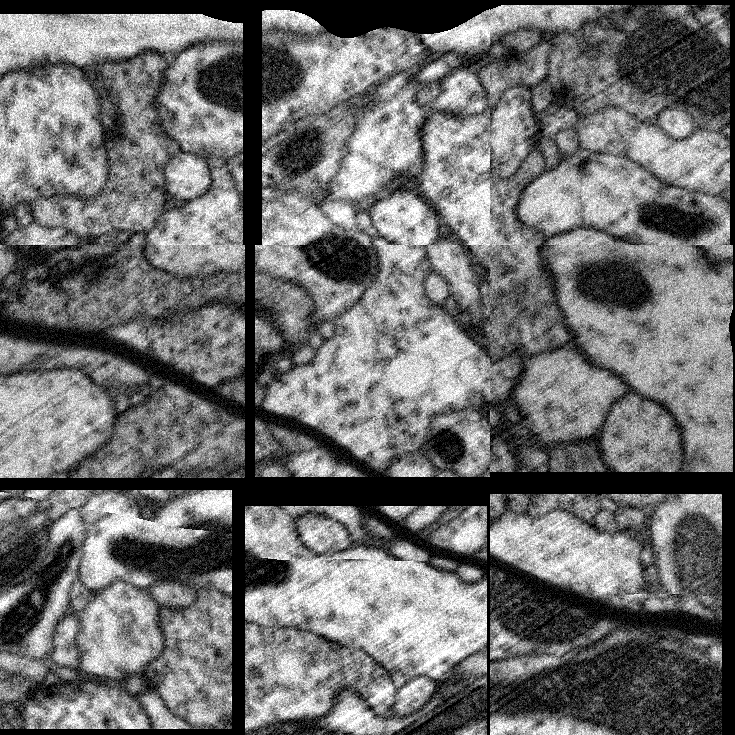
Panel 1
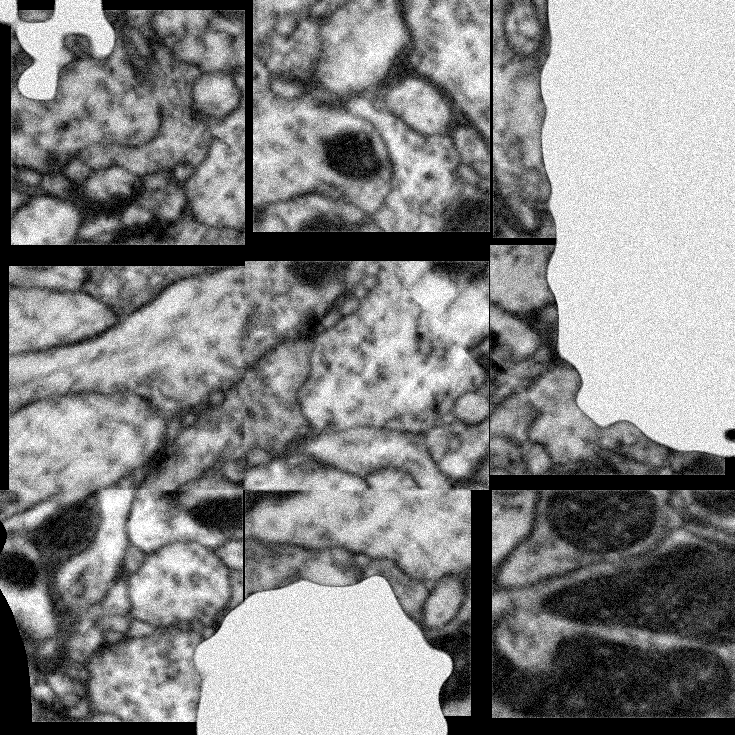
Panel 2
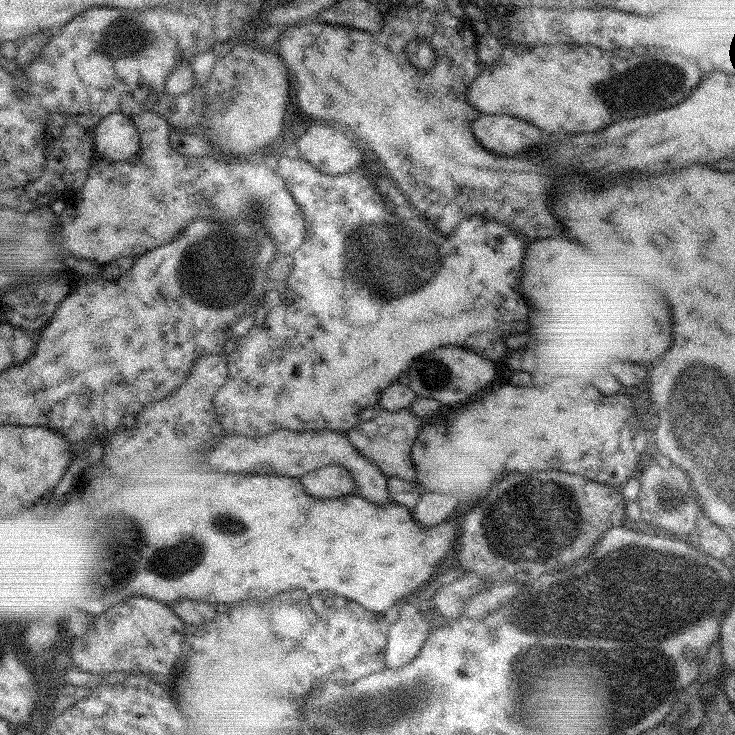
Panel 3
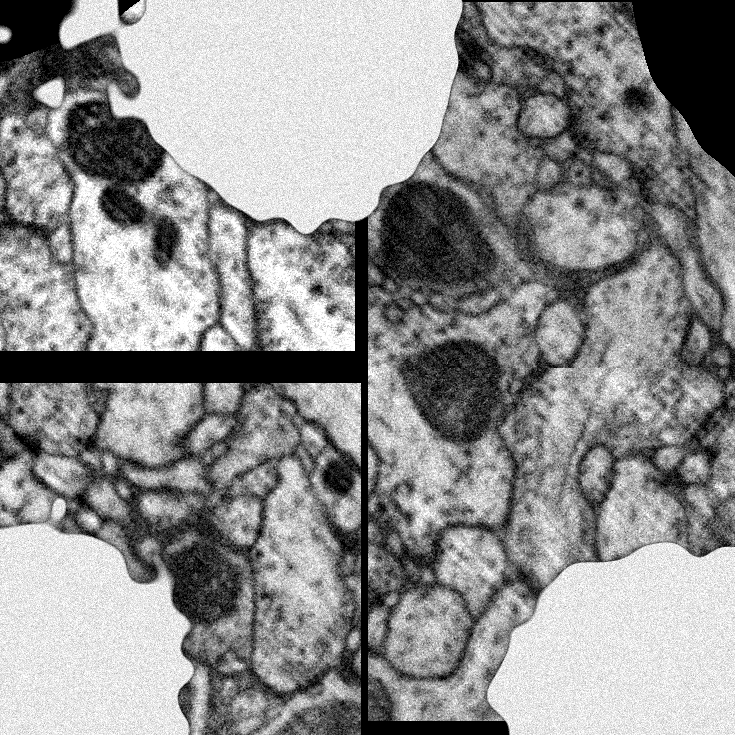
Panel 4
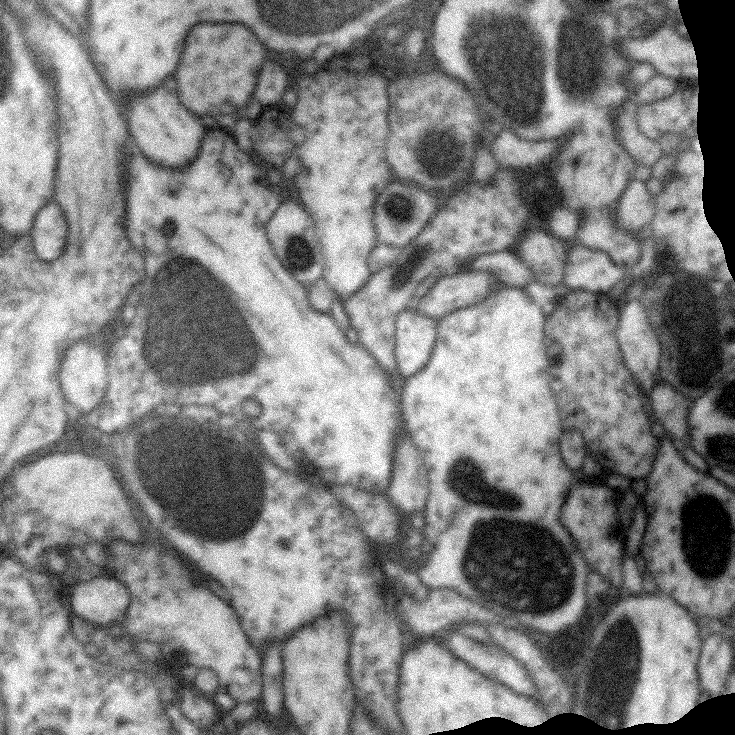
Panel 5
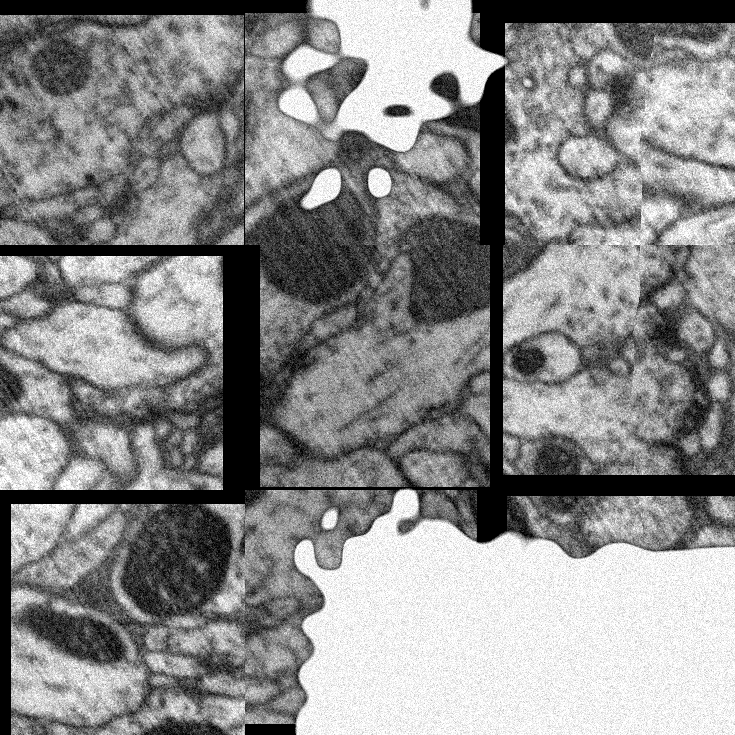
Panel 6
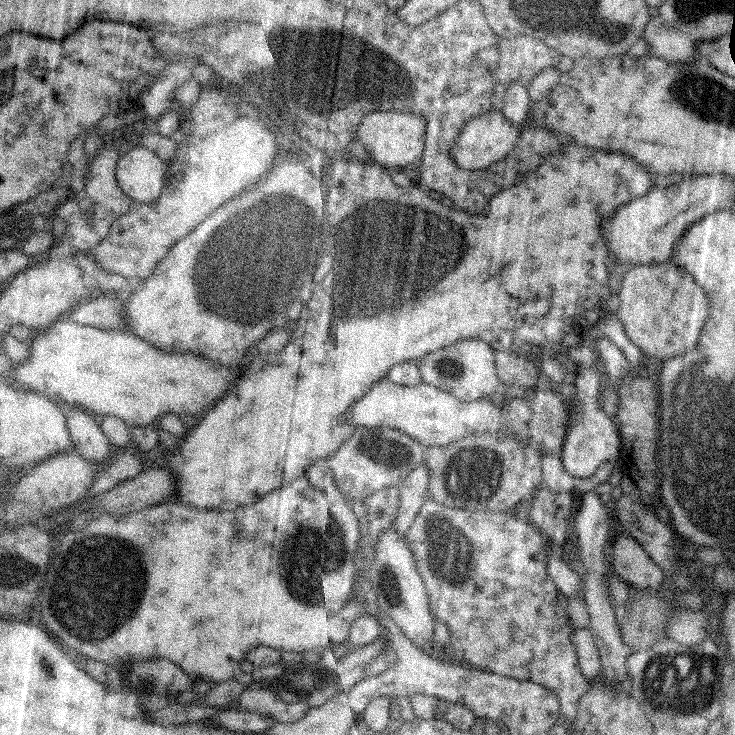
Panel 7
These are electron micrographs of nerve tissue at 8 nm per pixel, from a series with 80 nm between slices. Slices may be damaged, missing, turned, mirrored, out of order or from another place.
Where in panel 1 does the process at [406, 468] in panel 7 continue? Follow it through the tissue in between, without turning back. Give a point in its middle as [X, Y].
[322, 534]

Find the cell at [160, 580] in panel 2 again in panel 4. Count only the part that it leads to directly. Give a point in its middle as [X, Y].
[38, 190]

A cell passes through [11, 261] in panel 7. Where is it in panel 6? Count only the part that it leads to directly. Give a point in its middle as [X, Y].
[11, 236]

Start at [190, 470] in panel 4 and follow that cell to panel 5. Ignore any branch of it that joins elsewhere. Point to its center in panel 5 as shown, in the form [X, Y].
[509, 265]

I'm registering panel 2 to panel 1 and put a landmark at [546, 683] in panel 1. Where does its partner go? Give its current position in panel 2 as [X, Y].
[608, 589]

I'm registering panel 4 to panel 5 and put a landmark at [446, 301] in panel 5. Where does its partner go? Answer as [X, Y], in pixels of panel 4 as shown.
[194, 435]

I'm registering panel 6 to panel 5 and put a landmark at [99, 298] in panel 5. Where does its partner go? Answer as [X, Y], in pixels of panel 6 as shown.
[518, 198]

